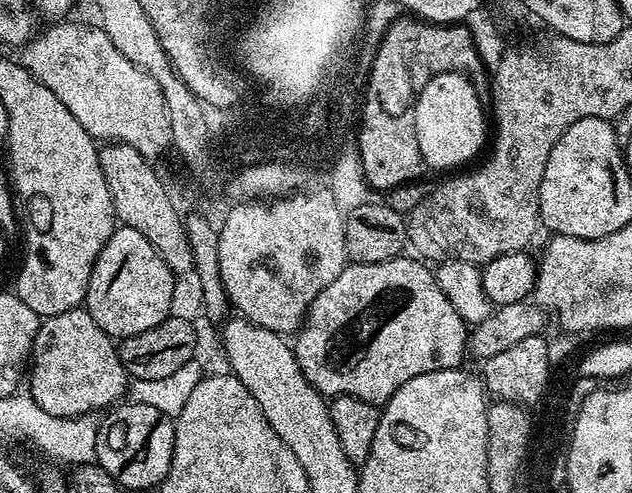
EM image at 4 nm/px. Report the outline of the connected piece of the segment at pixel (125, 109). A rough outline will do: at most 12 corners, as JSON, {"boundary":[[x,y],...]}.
{"boundary":[[102,27],[34,35],[21,65],[94,140],[169,152],[159,83]]}

